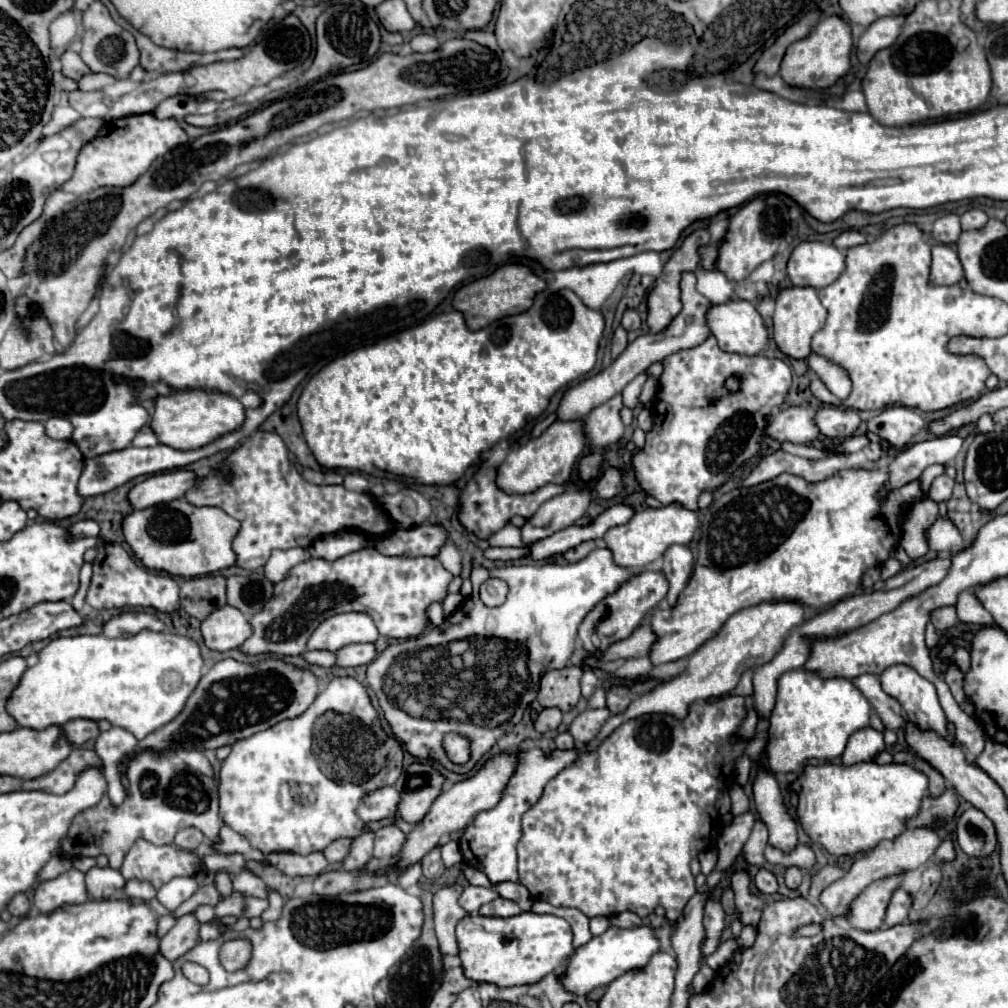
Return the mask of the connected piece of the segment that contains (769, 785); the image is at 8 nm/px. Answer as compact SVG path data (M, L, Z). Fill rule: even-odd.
M760 771L754 781L754 801L760 819L770 831L768 843L782 851L794 849L798 843L796 821L792 819L788 807L784 805L784 797L776 779L766 771Z

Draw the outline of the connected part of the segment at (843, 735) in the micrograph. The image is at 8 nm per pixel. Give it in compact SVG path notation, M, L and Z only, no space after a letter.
M806 669L788 671L778 679L776 705L768 717L766 765L774 773L800 773L806 759L836 759L848 737L868 727L870 703L850 679L822 679Z

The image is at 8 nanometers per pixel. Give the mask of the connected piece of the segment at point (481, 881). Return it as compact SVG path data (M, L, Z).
M460 863L458 867L460 867L460 871L464 873L464 877L468 879L468 883L470 883L470 885L482 885L482 887L492 887L492 883L488 881L488 877L486 877L484 873L480 873L478 869L466 867L464 863Z

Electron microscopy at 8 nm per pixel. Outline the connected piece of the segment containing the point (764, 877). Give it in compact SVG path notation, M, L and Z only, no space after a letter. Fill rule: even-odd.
M760 869L754 877L754 883L758 887L760 893L776 893L778 891L778 881L776 881L776 875L768 869Z

